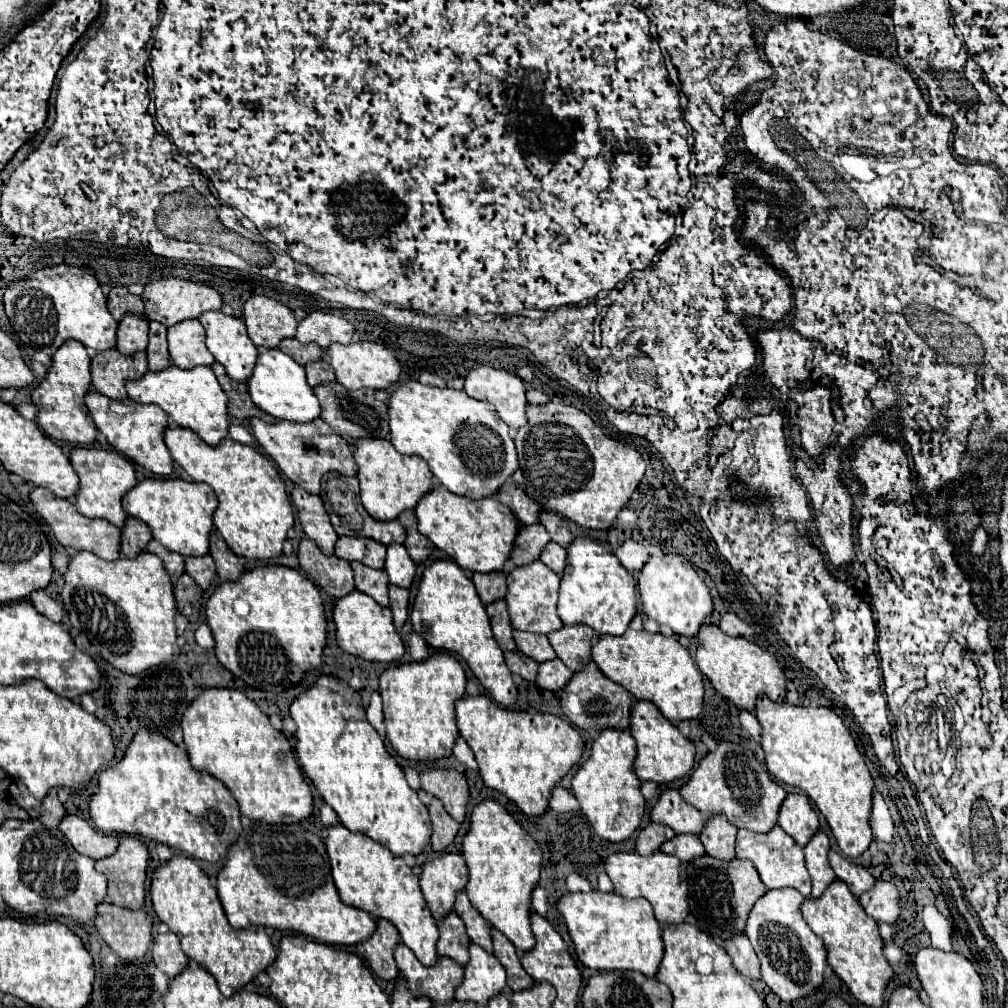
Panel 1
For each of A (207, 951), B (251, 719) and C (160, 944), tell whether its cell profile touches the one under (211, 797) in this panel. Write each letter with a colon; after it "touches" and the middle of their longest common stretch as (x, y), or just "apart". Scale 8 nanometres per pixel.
A: touches (186, 854)
B: touches (212, 776)
C: apart

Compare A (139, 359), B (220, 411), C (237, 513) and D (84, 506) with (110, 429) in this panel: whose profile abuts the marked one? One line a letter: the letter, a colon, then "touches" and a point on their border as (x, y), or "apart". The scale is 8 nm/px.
A: touches (107, 396)
B: touches (152, 404)
C: touches (166, 445)
D: touches (124, 456)

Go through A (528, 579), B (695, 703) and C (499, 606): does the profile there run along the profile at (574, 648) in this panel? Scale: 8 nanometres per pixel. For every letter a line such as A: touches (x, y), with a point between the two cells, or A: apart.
A: touches (555, 630)
B: touches (591, 647)
C: apart

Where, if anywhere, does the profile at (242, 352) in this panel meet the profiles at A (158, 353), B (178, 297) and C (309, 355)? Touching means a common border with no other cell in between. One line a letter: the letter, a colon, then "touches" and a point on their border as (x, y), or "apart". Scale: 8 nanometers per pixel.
A: apart
B: touches (208, 310)
C: apart

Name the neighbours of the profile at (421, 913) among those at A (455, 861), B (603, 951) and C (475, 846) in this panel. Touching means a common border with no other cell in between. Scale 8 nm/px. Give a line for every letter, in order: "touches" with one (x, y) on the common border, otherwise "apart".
A: touches (425, 900)
B: apart
C: apart

